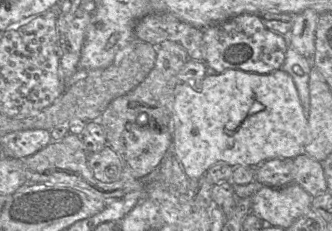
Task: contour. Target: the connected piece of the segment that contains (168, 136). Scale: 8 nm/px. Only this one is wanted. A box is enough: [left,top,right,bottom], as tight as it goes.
[124,117,172,179]

